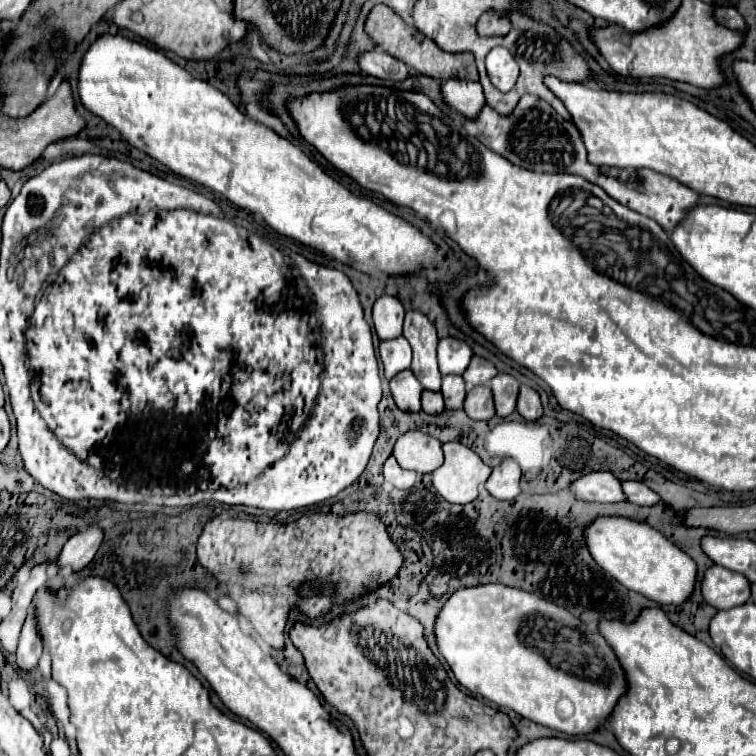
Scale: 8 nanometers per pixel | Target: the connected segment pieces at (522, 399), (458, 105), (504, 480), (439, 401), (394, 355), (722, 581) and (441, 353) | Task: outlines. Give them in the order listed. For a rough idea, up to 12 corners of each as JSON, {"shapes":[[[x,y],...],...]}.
{"shapes":[[[521,386],[517,412],[529,422],[543,416],[537,390]],[[445,80],[441,98],[465,118],[485,106],[479,82]],[[505,458],[485,482],[497,500],[521,492],[519,464]],[[425,390],[423,412],[441,414],[445,410],[441,392]],[[403,336],[379,344],[385,378],[409,368],[411,346]],[[733,570],[705,572],[703,598],[717,610],[751,600],[751,582]],[[441,338],[439,372],[463,374],[473,350],[457,338]]]}

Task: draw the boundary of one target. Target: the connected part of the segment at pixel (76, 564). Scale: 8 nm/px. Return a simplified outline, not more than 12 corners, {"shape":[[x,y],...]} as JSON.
{"shape":[[91,524],[73,534],[57,568],[83,570],[97,554],[103,530]]}

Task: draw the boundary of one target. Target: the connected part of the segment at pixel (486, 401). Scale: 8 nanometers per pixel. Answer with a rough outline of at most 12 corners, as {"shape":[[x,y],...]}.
{"shape":[[491,388],[467,392],[465,412],[473,420],[495,416]]}

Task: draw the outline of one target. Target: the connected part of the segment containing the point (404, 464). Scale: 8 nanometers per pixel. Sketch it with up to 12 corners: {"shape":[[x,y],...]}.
{"shape":[[405,432],[393,456],[399,466],[431,474],[443,464],[441,442]]}

